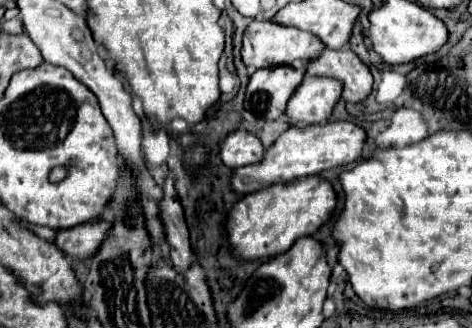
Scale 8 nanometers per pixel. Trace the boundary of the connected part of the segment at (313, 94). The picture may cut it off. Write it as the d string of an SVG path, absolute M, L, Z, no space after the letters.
M307 75L289 99L289 123L325 123L339 101L339 93L343 93L343 85L339 85L339 81L333 81L333 77Z

